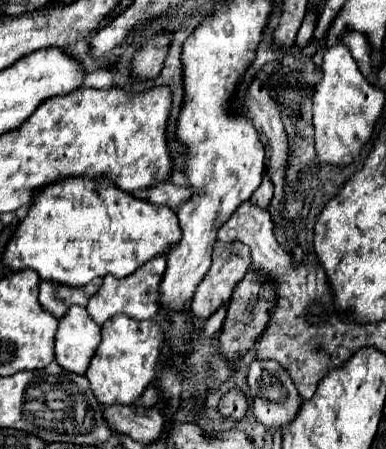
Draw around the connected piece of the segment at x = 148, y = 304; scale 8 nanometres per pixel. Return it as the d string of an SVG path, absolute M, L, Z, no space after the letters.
M155 257L149 263L145 263L143 267L139 267L133 275L117 279L117 277L105 277L101 289L97 291L97 295L93 295L93 299L87 305L89 315L95 319L97 325L103 325L109 317L117 315L117 313L125 313L133 319L155 319L161 313L161 305L159 305L159 283L163 279L165 273L165 259L163 257Z

